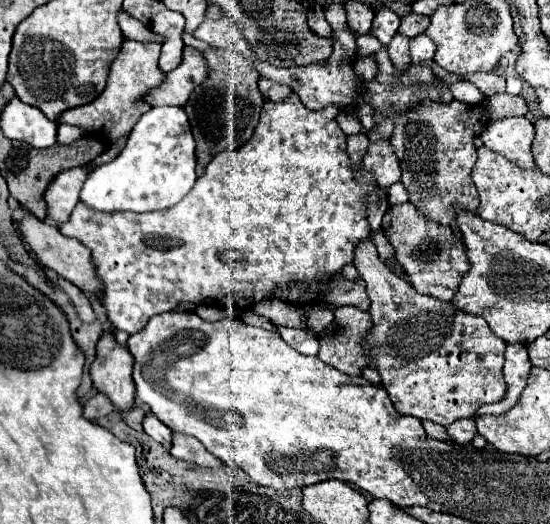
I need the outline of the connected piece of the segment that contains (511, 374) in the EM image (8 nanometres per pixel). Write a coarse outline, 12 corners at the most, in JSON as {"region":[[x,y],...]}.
{"region":[[508,344],[504,354],[506,396],[482,406],[482,414],[506,414],[520,398],[530,358],[522,344]]}

